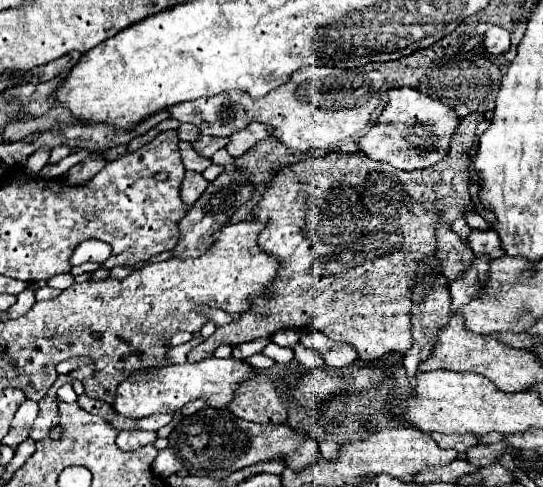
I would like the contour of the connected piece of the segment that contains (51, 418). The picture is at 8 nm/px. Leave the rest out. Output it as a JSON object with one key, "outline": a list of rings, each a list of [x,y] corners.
{"outline":[[[59,375],[55,383],[50,387],[47,394],[39,401],[39,413],[34,421],[29,437],[39,441],[48,437],[49,431],[59,424],[59,413],[57,409],[57,390],[64,384],[71,384],[72,377]]]}

